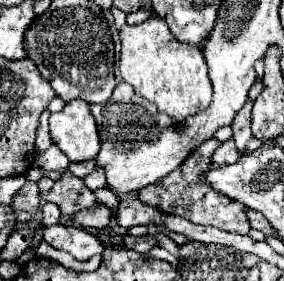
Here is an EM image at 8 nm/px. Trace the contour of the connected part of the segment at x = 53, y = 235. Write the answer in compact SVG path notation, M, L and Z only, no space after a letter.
M52 224L44 228L44 242L48 242L52 248L70 252L76 260L86 262L94 254L102 254L104 246L102 242L92 236L90 232L74 226L62 226L62 224Z

